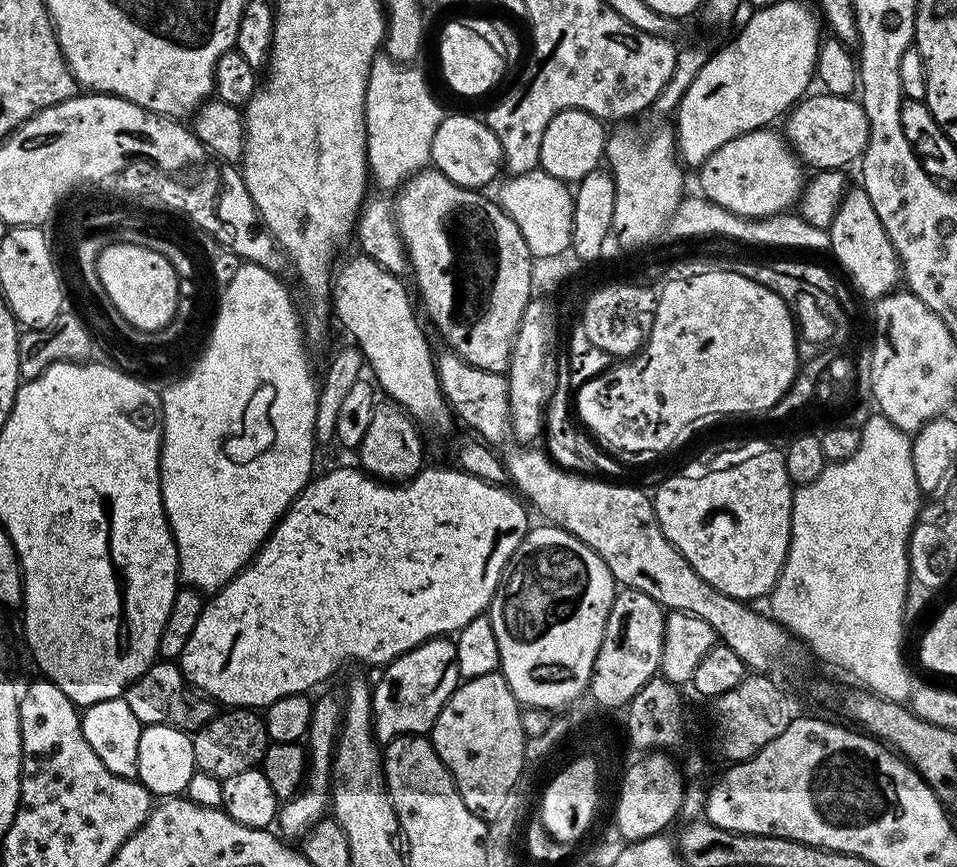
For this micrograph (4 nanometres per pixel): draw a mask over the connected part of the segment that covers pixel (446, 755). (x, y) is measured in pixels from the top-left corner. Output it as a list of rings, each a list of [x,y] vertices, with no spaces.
[[[497,670],[490,674],[482,674],[482,678],[465,680],[455,688],[431,728],[430,739],[434,750],[442,763],[448,767],[448,773],[456,784],[456,793],[475,816],[495,818],[505,811],[509,807],[508,795],[513,795],[516,784],[525,771],[526,737],[520,721],[521,707],[520,701],[514,698],[506,678]]]

